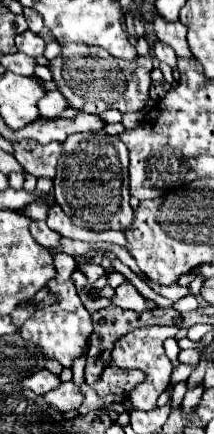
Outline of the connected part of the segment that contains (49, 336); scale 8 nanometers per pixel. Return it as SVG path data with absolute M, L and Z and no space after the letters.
M55 280L49 282L49 290L55 292L57 296L61 296L59 304L47 306L43 310L37 310L21 328L21 336L25 338L25 342L33 342L41 348L41 354L47 360L57 360L63 368L71 368L73 362L77 358L81 358L87 352L87 342L89 336L93 332L93 324L91 324L91 314L89 310L83 306L81 298L75 292L73 282L65 282L59 284Z

